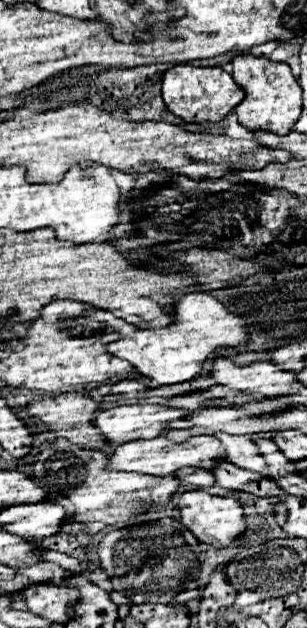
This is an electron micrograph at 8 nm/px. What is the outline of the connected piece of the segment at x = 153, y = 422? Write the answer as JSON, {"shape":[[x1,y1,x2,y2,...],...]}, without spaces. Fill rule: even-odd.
{"shape":[[161,404,117,406,111,410,101,410,93,424,101,430,101,434,109,440,111,446,119,446,119,444,139,440,139,438,155,438,155,436,163,434,165,430,189,428,189,424,183,424,189,414,191,414,189,410,181,410,181,408,173,408,173,406,161,406]]}

